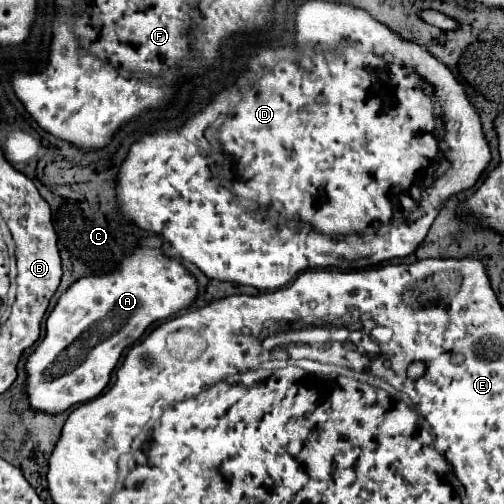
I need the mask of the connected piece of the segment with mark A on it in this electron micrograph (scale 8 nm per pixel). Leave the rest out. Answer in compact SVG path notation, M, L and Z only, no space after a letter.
M148 236L138 242L136 250L124 254L116 268L100 276L84 276L70 284L70 288L58 298L54 310L46 320L46 334L38 348L26 360L26 394L30 408L44 414L60 414L76 404L84 404L88 398L102 394L110 382L110 374L118 364L122 352L142 338L148 326L164 321L168 316L186 310L198 296L196 278L176 260L162 252L162 240L158 236Z

